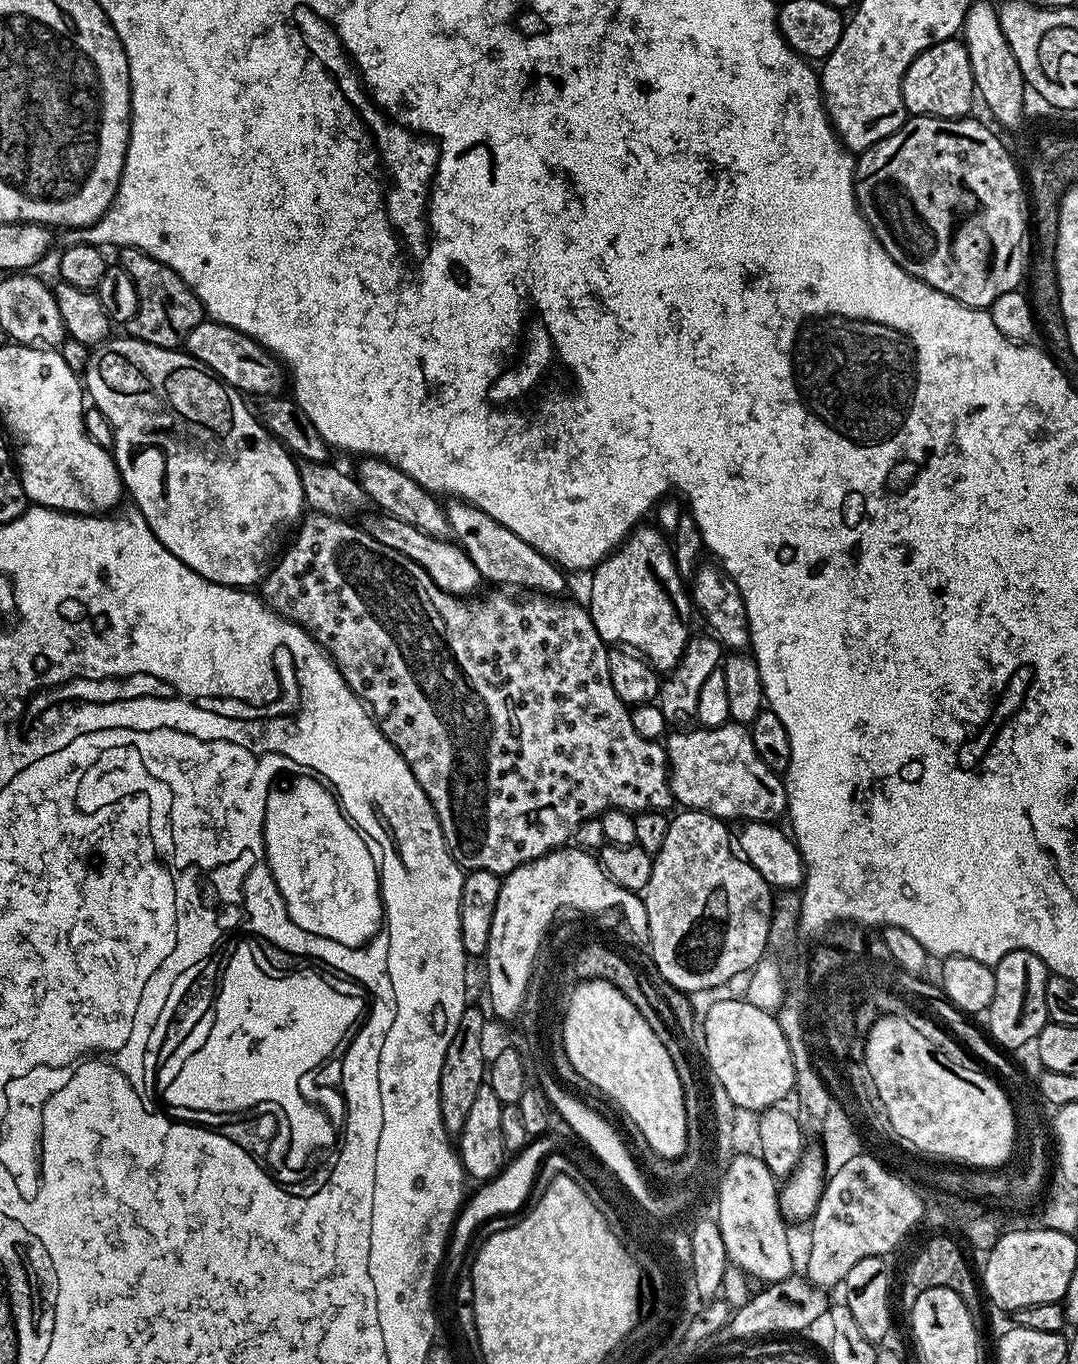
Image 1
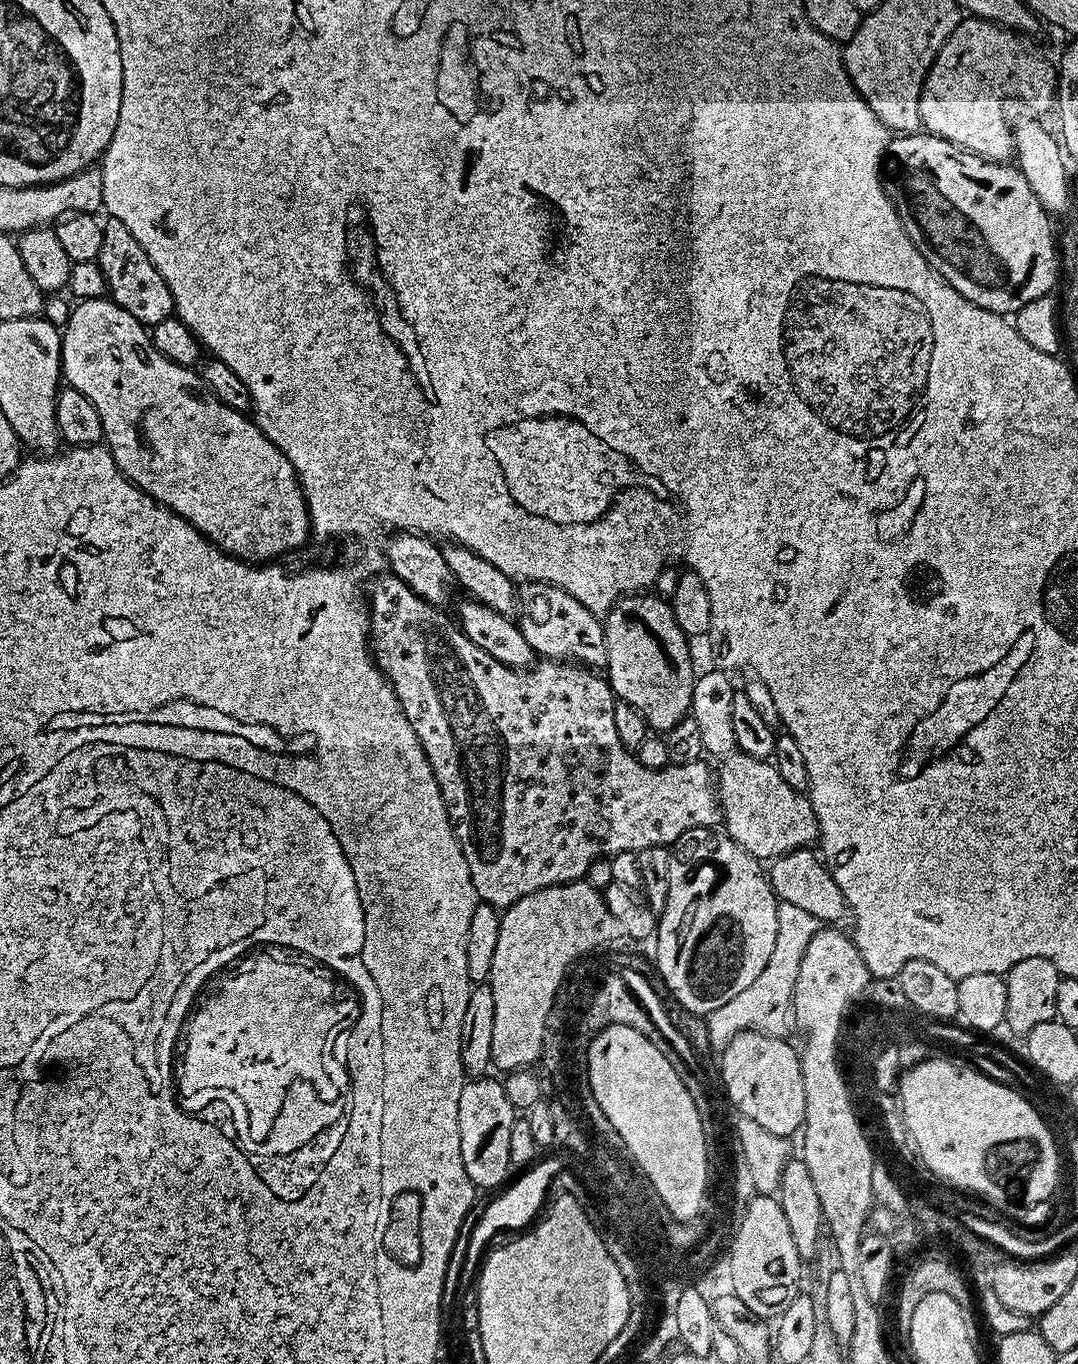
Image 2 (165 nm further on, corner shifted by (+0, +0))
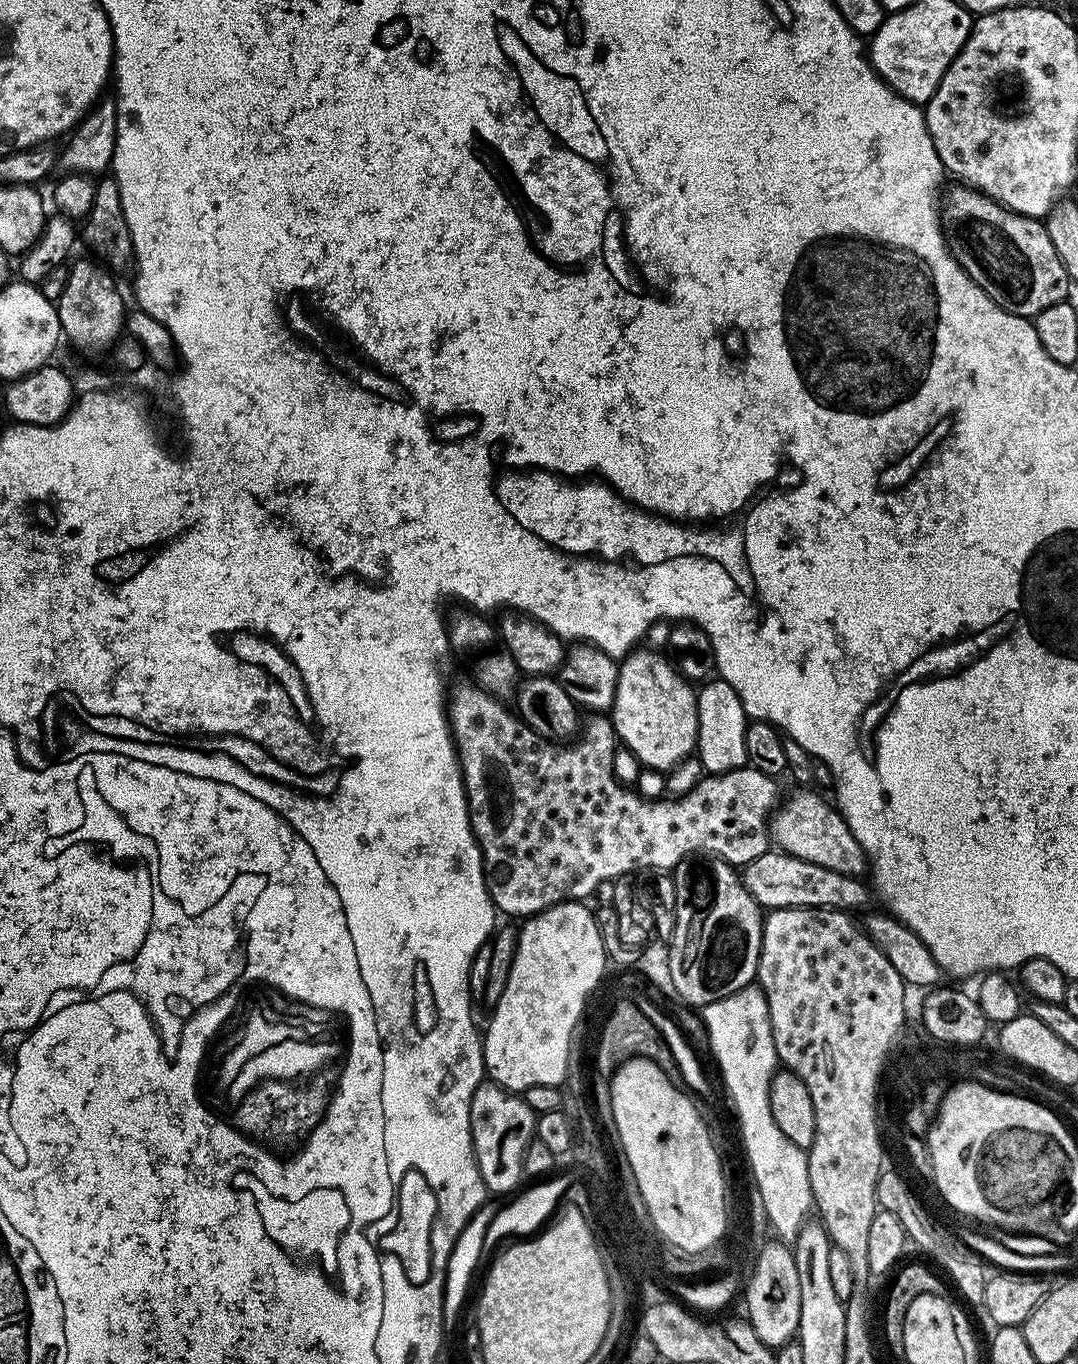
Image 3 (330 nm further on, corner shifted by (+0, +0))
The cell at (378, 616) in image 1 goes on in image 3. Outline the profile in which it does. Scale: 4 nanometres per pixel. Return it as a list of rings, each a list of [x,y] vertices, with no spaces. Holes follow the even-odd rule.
[[[475,683],[460,684],[456,689],[451,689],[446,700],[446,715],[450,725],[453,740],[456,741],[456,754],[460,757],[460,773],[464,776],[464,793],[468,799],[468,817],[472,833],[476,835],[476,841],[480,847],[480,853],[484,859],[484,877],[486,886],[497,913],[508,916],[520,916],[527,918],[537,916],[542,910],[546,910],[555,904],[563,904],[566,900],[584,902],[593,895],[598,887],[598,882],[607,880],[617,881],[622,876],[630,876],[639,873],[639,868],[660,868],[656,870],[672,870],[676,865],[689,859],[693,854],[707,854],[712,858],[719,858],[733,866],[743,866],[754,862],[762,854],[770,850],[770,821],[772,813],[781,803],[780,788],[773,777],[762,774],[762,770],[751,766],[735,768],[729,772],[705,774],[700,779],[698,786],[686,794],[675,798],[661,798],[658,800],[645,800],[639,792],[631,787],[619,784],[614,774],[614,754],[618,747],[616,729],[607,715],[592,714],[587,717],[582,731],[579,733],[578,742],[569,743],[567,746],[553,744],[550,740],[542,740],[529,724],[525,724],[519,715],[505,701],[496,700],[488,692],[476,687]]]

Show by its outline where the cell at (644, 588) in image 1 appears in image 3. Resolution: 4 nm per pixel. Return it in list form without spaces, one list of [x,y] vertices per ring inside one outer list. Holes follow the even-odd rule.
[[[645,646],[637,647],[619,661],[618,686],[612,703],[610,719],[619,743],[636,755],[640,765],[652,768],[656,772],[669,773],[678,762],[696,752],[698,734],[698,710],[696,709],[697,689],[687,680],[683,680],[663,651],[651,652]]]

